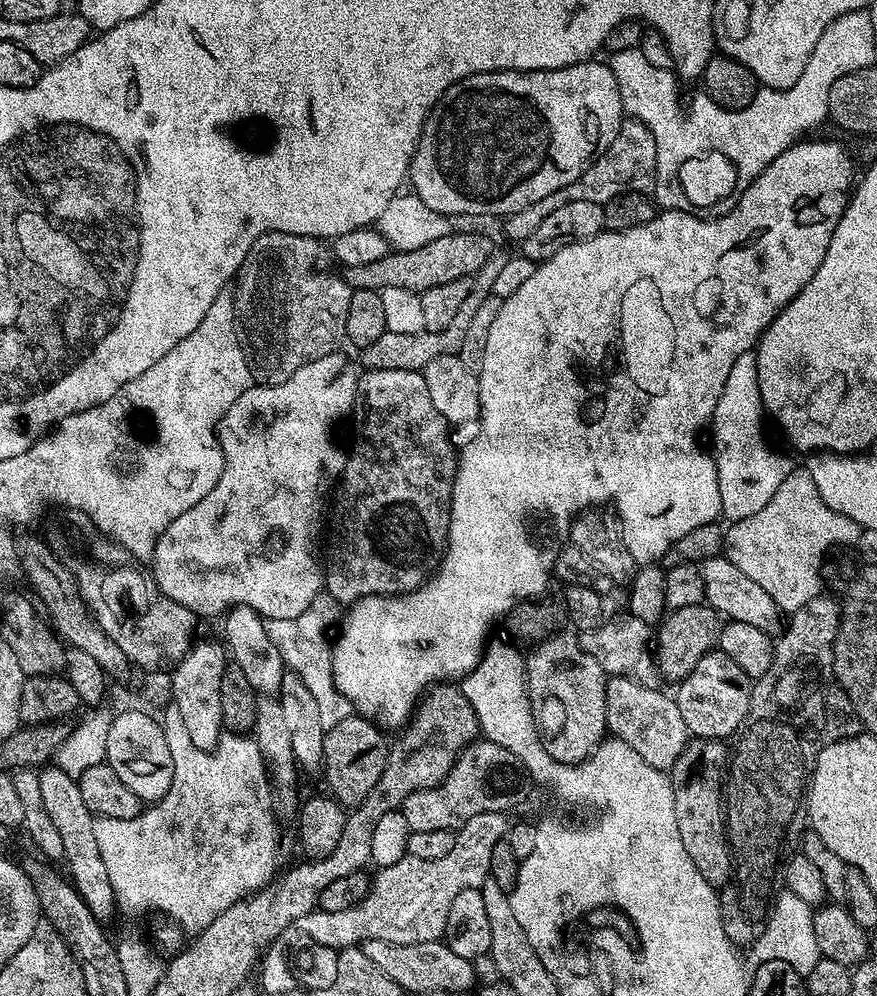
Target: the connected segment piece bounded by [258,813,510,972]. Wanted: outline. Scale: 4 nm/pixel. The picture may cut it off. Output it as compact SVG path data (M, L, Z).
M505 813L478 814L456 832L454 846L446 858L434 862L422 862L422 858L407 855L394 862L394 866L379 869L371 877L368 892L350 910L326 912L317 910L290 922L289 926L274 938L258 964L258 972L268 972L268 964L280 960L280 968L286 968L282 957L288 942L298 942L298 937L313 940L320 946L335 950L363 946L368 940L381 940L387 944L417 944L440 940L446 926L446 914L450 914L450 902L467 888L480 888L489 879L490 854L508 833L510 820Z

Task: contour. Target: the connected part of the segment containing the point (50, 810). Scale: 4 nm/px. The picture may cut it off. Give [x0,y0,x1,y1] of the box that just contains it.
[38,766,117,922]

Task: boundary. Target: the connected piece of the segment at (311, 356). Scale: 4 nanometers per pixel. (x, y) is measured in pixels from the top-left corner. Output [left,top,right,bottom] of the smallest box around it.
[234,232,353,385]

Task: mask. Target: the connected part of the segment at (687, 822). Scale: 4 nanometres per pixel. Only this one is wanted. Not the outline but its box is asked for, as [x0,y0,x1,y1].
[670,739,732,886]

